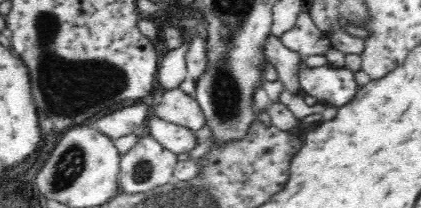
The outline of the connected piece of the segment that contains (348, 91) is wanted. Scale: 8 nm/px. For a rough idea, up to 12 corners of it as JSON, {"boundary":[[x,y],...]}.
{"boundary":[[301,68],[304,94],[336,108],[360,88],[353,71]]}

